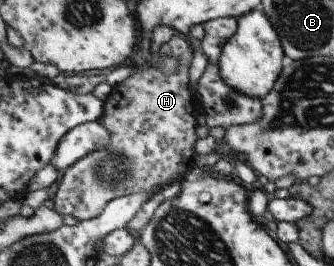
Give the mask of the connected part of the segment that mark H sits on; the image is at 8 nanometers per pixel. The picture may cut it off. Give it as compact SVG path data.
M179 33L165 44L160 51L182 61L181 69L174 74L167 75L157 68L143 69L133 73L120 84L115 84L106 103L106 110L99 120L111 131L110 142L106 148L99 148L86 155L82 160L74 163L64 171L58 190L54 196L55 210L61 215L71 215L78 222L98 218L109 202L123 196L130 196L139 192L157 193L163 185L181 182L188 173L196 167L196 143L198 142L198 124L196 113L195 91L189 87L189 103L187 103L187 85L189 83L189 69L193 61L193 48L189 39Z

